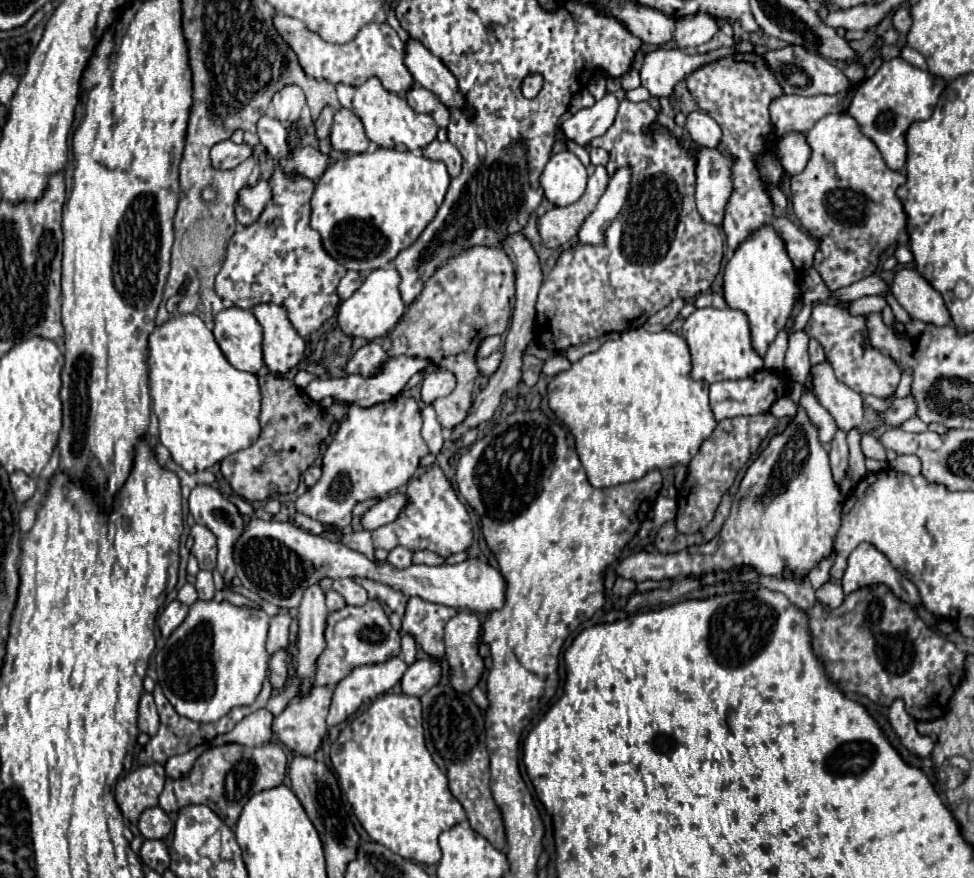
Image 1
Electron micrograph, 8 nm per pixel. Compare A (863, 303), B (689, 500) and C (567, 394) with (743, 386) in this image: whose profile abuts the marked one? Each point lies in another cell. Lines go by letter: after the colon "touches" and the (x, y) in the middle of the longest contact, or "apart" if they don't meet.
A: apart
B: touches (743, 416)
C: touches (709, 404)

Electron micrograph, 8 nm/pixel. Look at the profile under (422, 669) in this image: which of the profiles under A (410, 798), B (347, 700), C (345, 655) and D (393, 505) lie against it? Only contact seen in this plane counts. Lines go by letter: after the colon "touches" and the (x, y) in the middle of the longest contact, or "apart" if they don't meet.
A: touches (410, 694)
B: touches (403, 674)
C: apart
D: apart

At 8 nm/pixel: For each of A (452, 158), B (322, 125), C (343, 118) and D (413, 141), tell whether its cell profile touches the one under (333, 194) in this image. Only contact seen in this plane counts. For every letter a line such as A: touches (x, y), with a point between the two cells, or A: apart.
A: touches (437, 160)
B: apart
C: touches (352, 153)
D: touches (399, 147)

